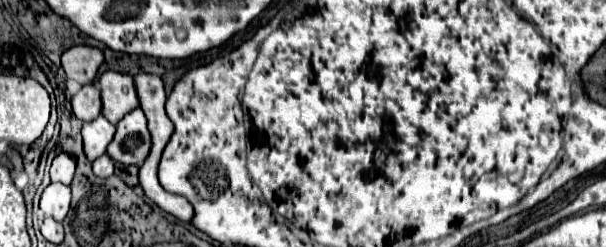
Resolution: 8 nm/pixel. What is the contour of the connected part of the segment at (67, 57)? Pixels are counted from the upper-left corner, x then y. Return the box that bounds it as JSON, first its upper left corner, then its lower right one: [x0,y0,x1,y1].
[62,45,104,85]

